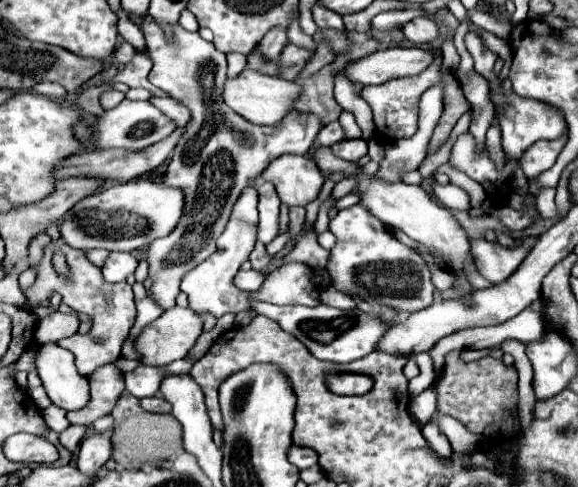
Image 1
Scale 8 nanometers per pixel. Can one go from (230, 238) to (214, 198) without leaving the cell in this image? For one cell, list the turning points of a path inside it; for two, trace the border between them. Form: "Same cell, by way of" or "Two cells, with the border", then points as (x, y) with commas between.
Two cells, with the border (187, 272), (194, 269), (216, 251), (216, 241), (229, 222), (233, 205), (237, 202), (247, 183), (252, 178), (259, 179)

